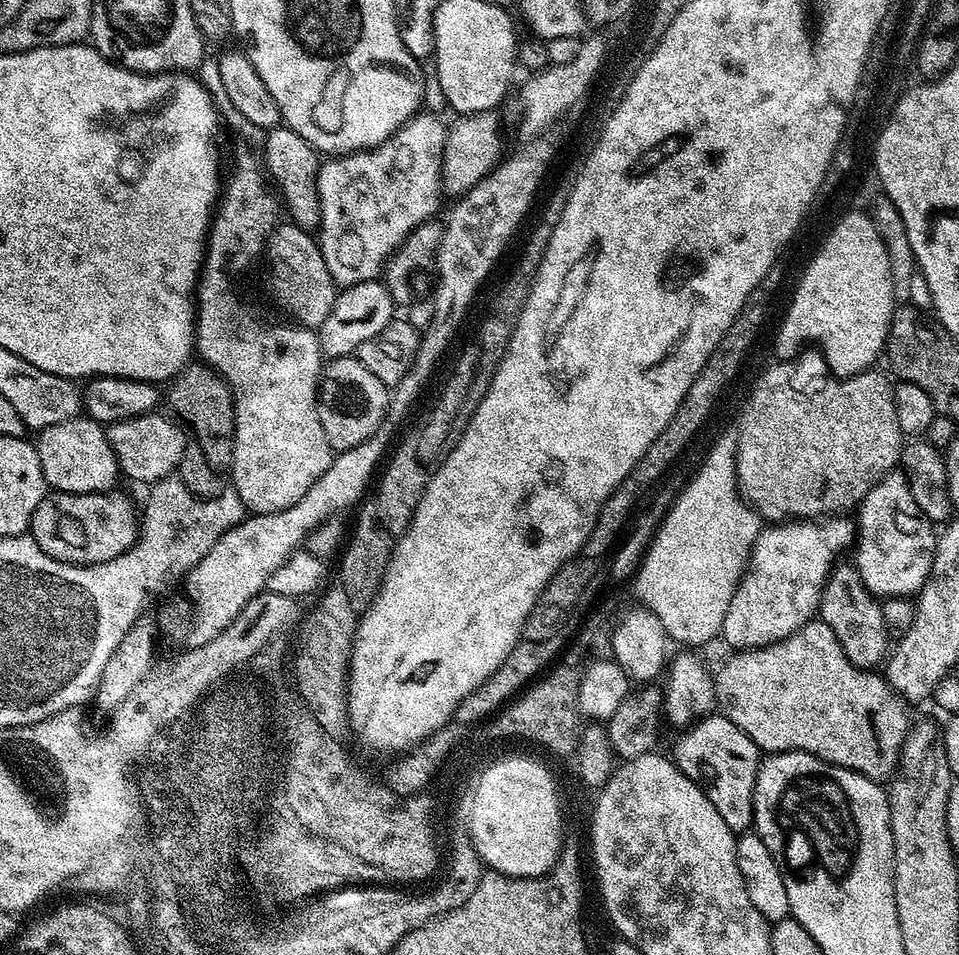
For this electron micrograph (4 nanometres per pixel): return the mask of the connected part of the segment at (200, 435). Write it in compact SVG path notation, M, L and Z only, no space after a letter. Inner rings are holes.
M203 362L189 363L171 381L170 387L172 389L166 392L166 404L168 400L172 407L171 415L186 429L191 447L193 444L204 459L193 462L192 473L183 477L184 484L201 500L209 500L211 496L225 491L230 484L227 475L215 476L212 472L227 473L234 464L232 438L236 431L236 402L232 398L232 390L220 373Z

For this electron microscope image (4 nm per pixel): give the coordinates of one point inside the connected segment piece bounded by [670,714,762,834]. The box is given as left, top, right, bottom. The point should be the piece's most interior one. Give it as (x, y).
(723, 761)

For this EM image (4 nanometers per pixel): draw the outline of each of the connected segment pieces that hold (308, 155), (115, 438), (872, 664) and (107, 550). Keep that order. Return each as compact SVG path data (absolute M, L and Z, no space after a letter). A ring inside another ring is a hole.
M281 126L267 129L264 140L262 164L278 193L279 199L288 207L287 219L309 233L320 227L320 199L318 198L318 174L322 163L315 148L292 128Z
M159 411L148 412L145 416L135 416L129 420L120 420L117 424L107 425L106 435L116 455L121 473L143 486L151 486L157 480L165 480L177 471L180 459L186 448L186 432L175 419L167 415L160 416Z
M837 563L824 583L818 616L834 630L846 658L850 658L854 666L876 670L885 663L890 651L890 633L882 618L881 601L866 590L866 582L862 582L855 563L844 563Z
M55 490L49 491L42 503L38 506L38 510L34 510L34 518L32 519L32 526L30 535L36 539L38 546L47 556L52 556L55 560L61 560L67 564L105 564L114 558L118 558L124 552L129 552L133 546L136 545L137 539L140 535L140 520L138 519L138 508L131 504L124 496L119 496L119 491L113 490L111 492L58 492Z

